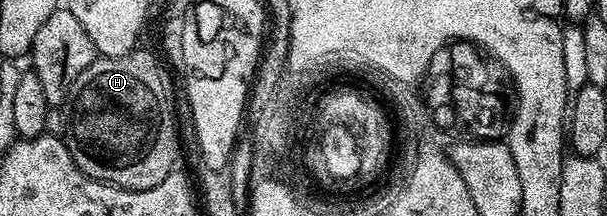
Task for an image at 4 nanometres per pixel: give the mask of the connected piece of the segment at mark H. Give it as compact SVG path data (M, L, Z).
M135 47L128 55L119 57L99 56L91 65L84 67L80 75L76 75L64 102L64 140L80 171L97 181L107 181L110 185L132 191L144 191L156 187L156 183L164 183L164 179L175 172L178 149L180 153L178 121L174 118L176 85L170 82L171 70L163 64L157 52L149 53L142 48Z

